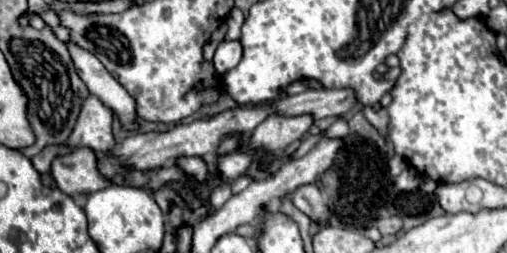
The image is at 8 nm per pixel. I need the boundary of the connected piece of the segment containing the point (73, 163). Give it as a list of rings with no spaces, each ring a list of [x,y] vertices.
[[[81,147],[67,157],[57,157],[51,165],[51,173],[55,177],[57,187],[67,195],[77,197],[113,185],[115,181],[103,177],[99,171],[97,159],[101,155],[103,153],[97,153],[89,147]]]

